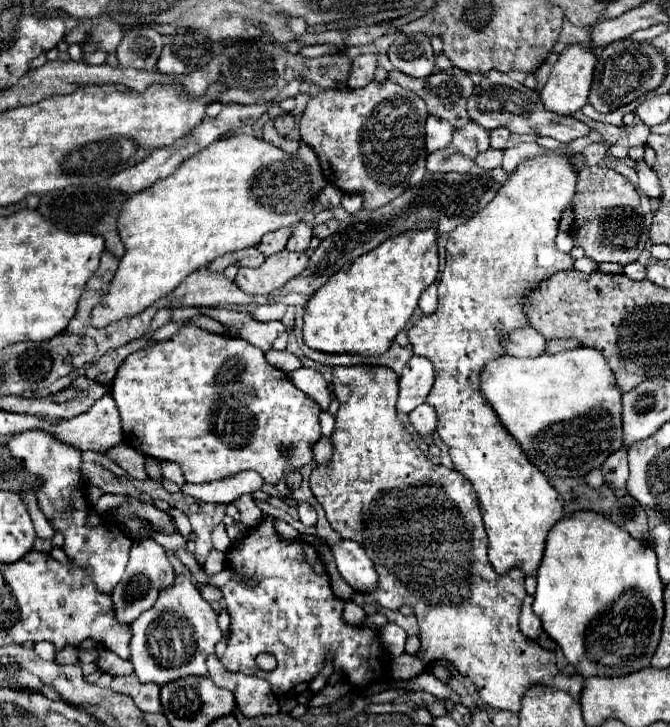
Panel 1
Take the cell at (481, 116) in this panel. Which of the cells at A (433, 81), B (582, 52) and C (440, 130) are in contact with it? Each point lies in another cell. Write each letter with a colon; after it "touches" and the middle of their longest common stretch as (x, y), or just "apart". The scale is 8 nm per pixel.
A: touches (466, 105)
B: touches (551, 111)
C: apart

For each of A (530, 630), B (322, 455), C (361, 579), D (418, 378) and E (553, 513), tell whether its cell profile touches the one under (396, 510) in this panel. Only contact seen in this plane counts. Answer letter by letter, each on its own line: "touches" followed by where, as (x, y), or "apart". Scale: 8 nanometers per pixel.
A: touches (528, 637)
B: touches (331, 454)
C: touches (367, 557)
D: touches (398, 393)
E: touches (485, 530)

